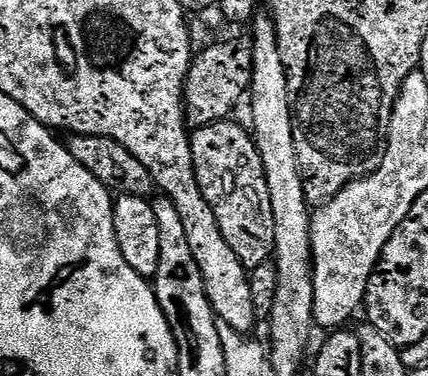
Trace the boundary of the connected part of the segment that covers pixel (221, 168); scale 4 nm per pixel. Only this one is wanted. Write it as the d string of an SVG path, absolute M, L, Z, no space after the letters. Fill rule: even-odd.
M224 120L219 122L219 130L196 129L190 135L191 155L195 161L197 184L203 189L205 200L211 205L225 244L233 248L233 252L244 264L254 268L269 258L267 177L254 137L248 131L246 134L241 127L230 126L231 124Z

